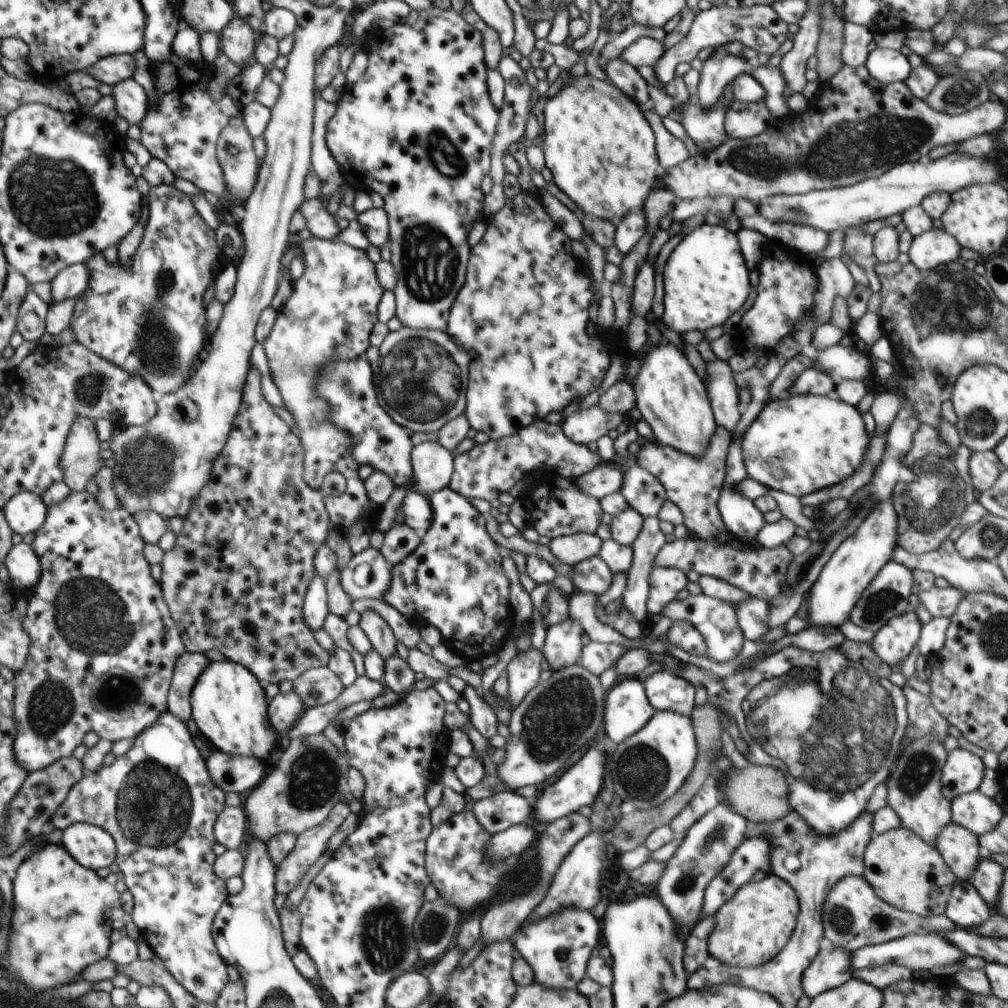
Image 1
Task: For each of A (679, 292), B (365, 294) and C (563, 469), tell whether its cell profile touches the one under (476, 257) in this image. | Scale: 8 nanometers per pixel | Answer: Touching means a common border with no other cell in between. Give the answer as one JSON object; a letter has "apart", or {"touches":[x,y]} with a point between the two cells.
{"A":"apart","B":"apart","C":{"touches":[517,430]}}

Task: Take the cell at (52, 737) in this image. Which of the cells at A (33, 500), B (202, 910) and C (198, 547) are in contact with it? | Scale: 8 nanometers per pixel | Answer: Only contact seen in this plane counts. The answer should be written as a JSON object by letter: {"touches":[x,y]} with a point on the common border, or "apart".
{"A":{"touches":[43,521]},"B":{"touches":[150,725]},"C":{"touches":[175,625]}}

